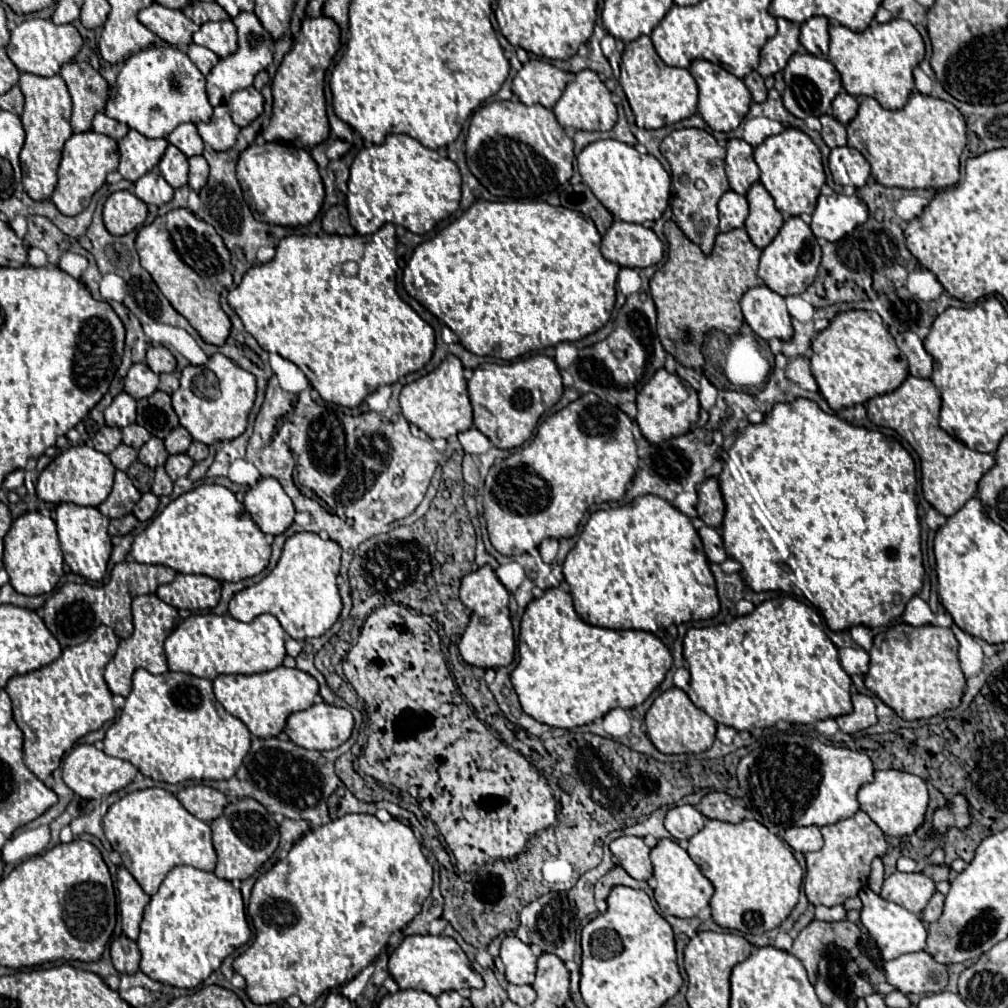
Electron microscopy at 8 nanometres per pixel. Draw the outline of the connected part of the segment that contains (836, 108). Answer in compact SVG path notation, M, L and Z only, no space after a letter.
M840 91L834 101L832 101L832 115L842 121L844 125L848 125L858 111L858 99L846 91Z

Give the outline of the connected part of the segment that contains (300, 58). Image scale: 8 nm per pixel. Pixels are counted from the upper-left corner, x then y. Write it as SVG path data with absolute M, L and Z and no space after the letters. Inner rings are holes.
M304 17L300 35L294 41L292 49L284 55L276 77L272 81L274 107L270 125L264 131L266 141L286 141L304 149L312 149L314 145L328 139L330 127L326 117L324 103L324 73L330 67L336 51L340 47L340 29L330 17Z

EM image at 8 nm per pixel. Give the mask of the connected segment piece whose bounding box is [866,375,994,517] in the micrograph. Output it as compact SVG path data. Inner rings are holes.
M908 375L898 389L866 401L866 411L868 419L874 425L894 429L914 447L922 465L924 499L946 517L954 515L970 497L976 495L980 477L994 467L994 457L990 453L978 453L968 449L966 445L962 445L962 441L950 437L938 425L940 391L930 379Z

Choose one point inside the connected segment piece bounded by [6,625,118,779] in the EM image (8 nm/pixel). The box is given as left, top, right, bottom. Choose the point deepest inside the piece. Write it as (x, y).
(55, 705)

